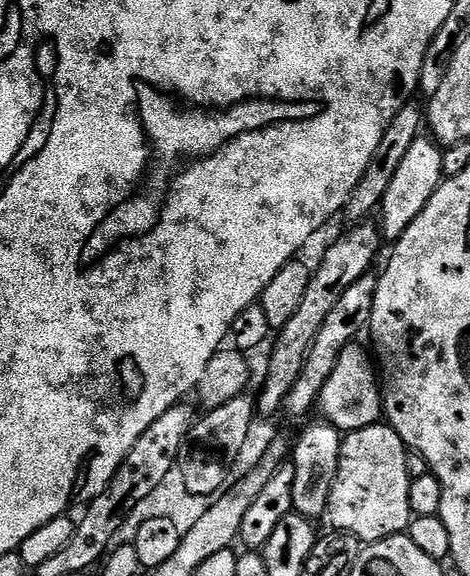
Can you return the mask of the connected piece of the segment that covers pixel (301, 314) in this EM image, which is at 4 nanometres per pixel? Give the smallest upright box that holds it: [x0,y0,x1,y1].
[255,220,380,419]

